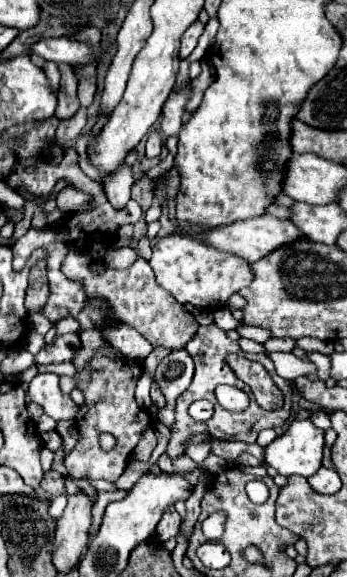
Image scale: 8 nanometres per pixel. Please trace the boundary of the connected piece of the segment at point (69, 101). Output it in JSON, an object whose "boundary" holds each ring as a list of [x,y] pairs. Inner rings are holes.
{"boundary":[[[58,63],[58,69],[60,69],[60,75],[62,75],[62,83],[60,83],[62,87],[60,87],[60,93],[58,93],[56,117],[58,119],[68,119],[80,107],[78,97],[76,97],[76,77],[74,77],[72,67],[68,67],[66,63]]]}

